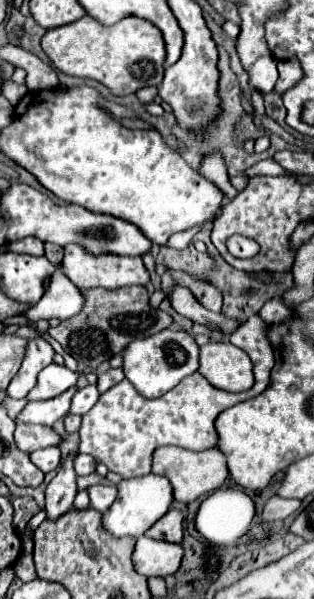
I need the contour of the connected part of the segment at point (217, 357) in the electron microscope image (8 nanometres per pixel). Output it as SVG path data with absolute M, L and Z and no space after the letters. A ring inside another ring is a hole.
M208 342L200 346L198 372L216 388L244 392L254 384L250 356L230 342Z

